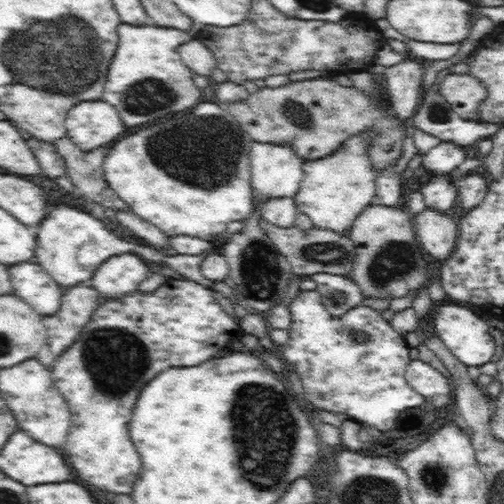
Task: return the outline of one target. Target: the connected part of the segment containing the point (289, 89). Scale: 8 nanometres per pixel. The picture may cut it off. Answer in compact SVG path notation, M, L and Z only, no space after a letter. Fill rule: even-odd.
M319 77L316 79L292 81L289 85L270 88L264 85L245 98L245 101L222 105L229 110L230 115L238 121L252 137L253 141L270 142L270 144L290 144L291 148L303 160L316 160L318 157L333 154L346 142L350 136L371 132L371 143L367 148L367 156L370 156L371 164L376 170L385 167L388 162L396 160L400 156L400 144L404 140L404 130L402 130L402 120L394 120L384 116L382 110L376 110L376 106L368 100L368 94L358 90L354 85L342 86L329 77Z

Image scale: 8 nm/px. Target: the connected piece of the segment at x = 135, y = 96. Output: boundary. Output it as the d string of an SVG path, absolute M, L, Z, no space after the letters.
M154 23L134 26L120 24L117 30L118 44L113 61L107 70L106 82L103 86L102 100L116 107L120 118L126 126L149 124L162 120L170 114L182 114L201 102L200 88L194 84L193 71L181 61L178 49L196 38L195 31L178 30Z

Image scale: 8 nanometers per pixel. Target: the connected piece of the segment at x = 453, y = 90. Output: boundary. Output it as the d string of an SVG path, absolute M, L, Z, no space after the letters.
M470 74L446 75L439 91L462 119L481 122L479 109L488 97L484 83Z

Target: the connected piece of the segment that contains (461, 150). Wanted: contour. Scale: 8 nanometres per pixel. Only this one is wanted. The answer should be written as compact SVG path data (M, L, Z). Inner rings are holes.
M441 141L437 147L423 156L422 162L425 168L432 172L432 176L438 176L455 172L466 158L468 158L466 147L454 141Z

